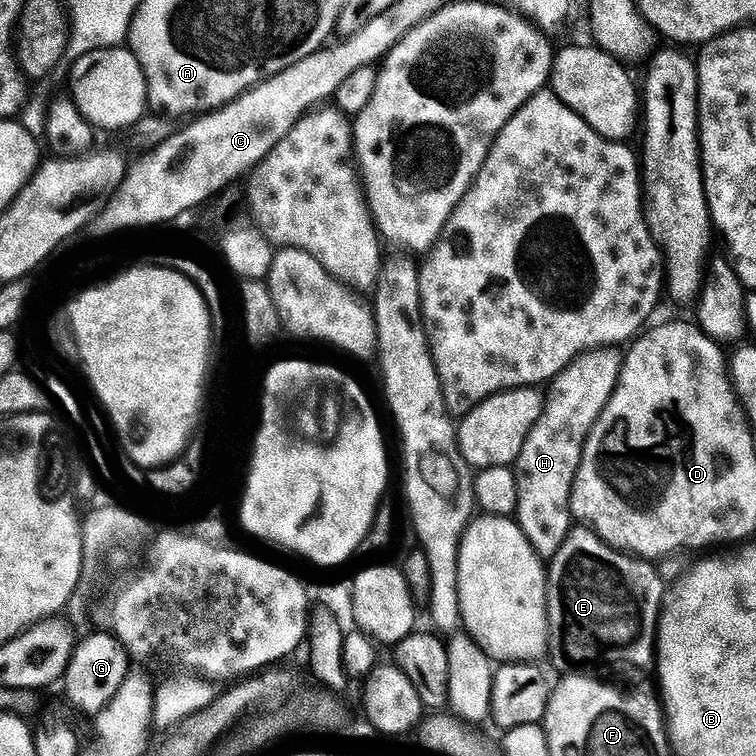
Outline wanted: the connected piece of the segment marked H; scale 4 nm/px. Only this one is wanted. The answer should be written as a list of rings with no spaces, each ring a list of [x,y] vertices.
[[[613,346],[610,348],[598,348],[594,352],[585,352],[584,355],[574,361],[568,368],[562,369],[557,375],[555,380],[551,381],[550,389],[552,388],[552,396],[550,392],[550,399],[544,405],[544,413],[542,418],[534,426],[534,430],[530,432],[524,445],[522,446],[522,454],[518,454],[514,465],[516,474],[516,481],[518,482],[518,506],[516,507],[516,515],[514,517],[520,529],[526,534],[526,538],[532,543],[532,549],[536,551],[537,555],[541,558],[551,558],[555,556],[556,551],[563,546],[568,537],[568,533],[574,527],[574,517],[572,514],[572,487],[576,481],[578,474],[578,466],[582,462],[582,454],[584,453],[584,444],[588,440],[588,435],[592,432],[592,428],[598,422],[598,418],[606,410],[606,406],[610,402],[610,398],[614,394],[616,384],[620,381],[620,371],[624,365],[625,353],[619,347]]]

